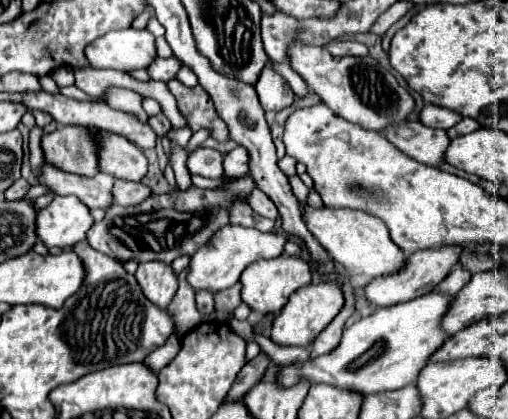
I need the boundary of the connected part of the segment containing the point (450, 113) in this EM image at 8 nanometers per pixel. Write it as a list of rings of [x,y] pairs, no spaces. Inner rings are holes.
[[[426,104],[420,112],[420,120],[422,124],[430,126],[430,128],[444,128],[448,130],[450,126],[456,126],[460,120],[462,120],[462,114],[458,116],[454,110],[450,108],[438,108],[438,106],[432,106],[432,104]]]

